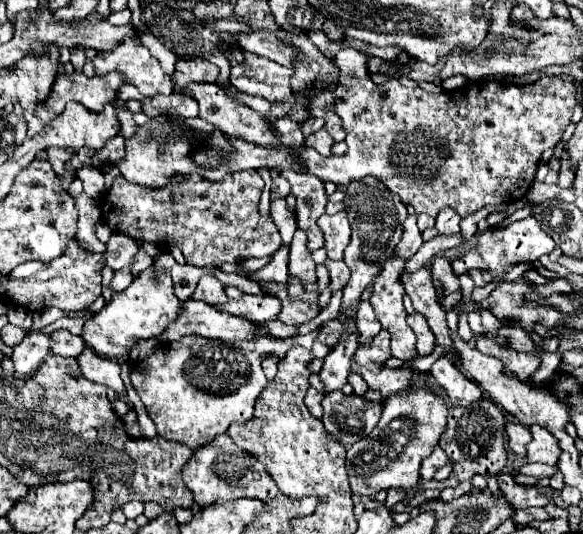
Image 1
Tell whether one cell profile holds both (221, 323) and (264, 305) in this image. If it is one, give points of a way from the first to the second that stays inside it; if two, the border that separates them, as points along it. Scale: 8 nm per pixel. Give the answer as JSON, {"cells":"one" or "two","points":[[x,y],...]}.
{"cells":"two","points":[[214,307],[216,308],[216,311],[226,312],[227,314],[233,316],[240,316],[245,320],[249,320],[249,322],[255,323]]}

